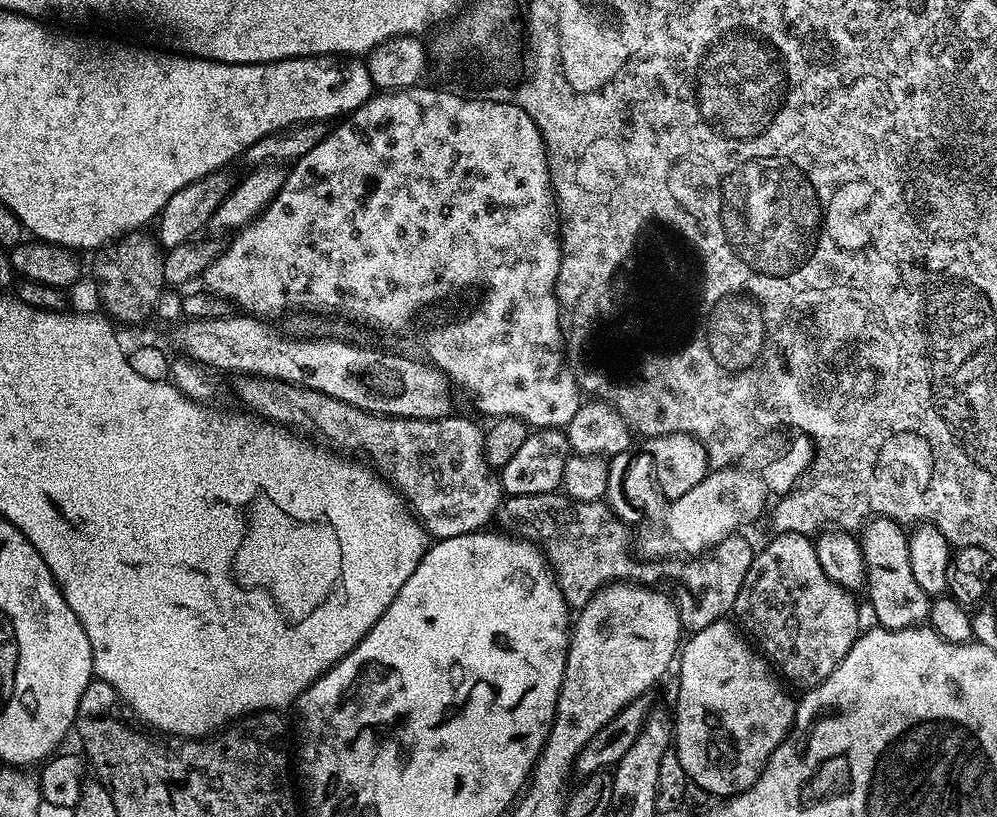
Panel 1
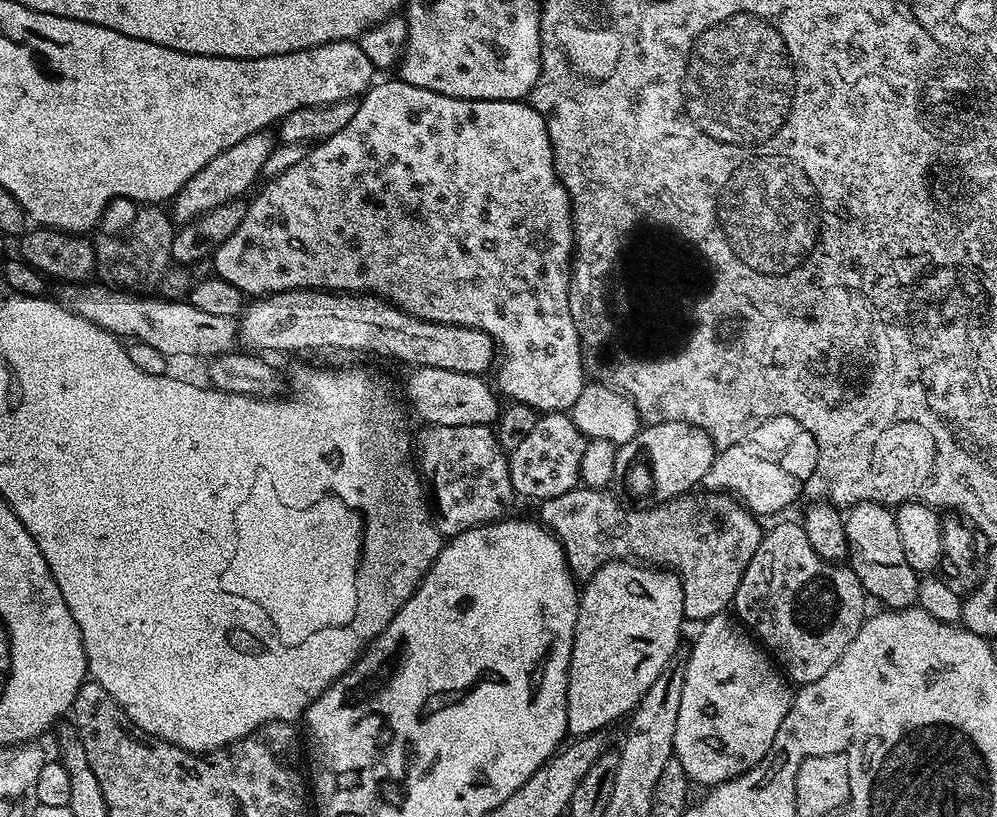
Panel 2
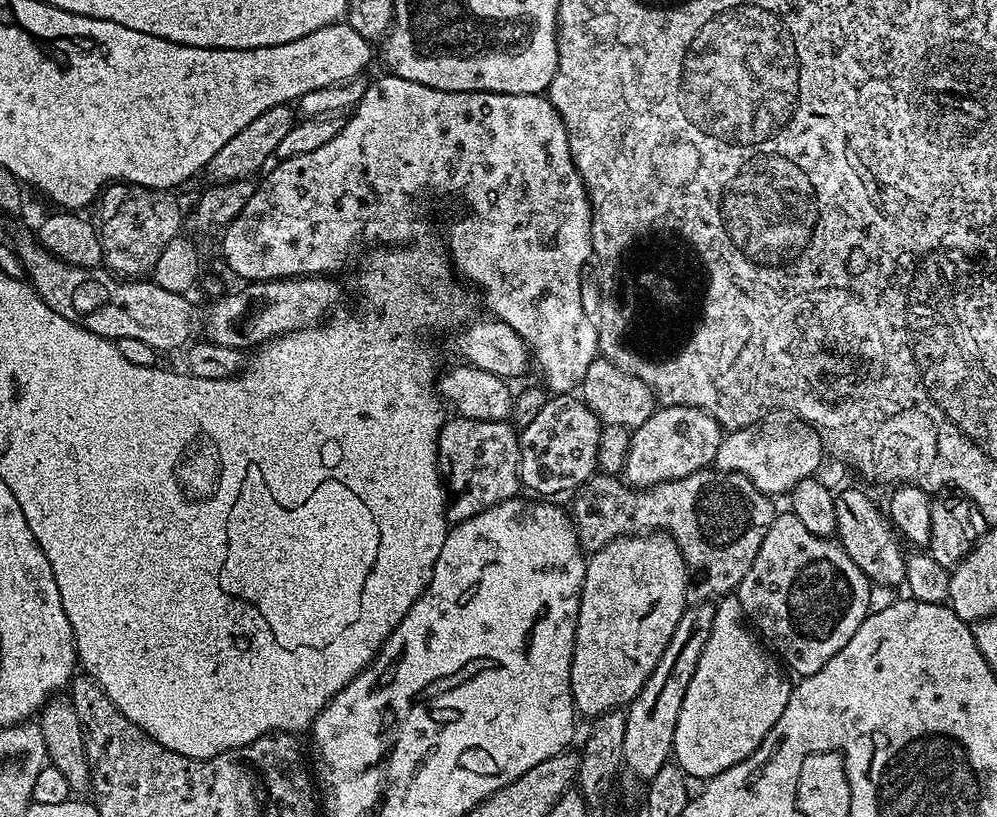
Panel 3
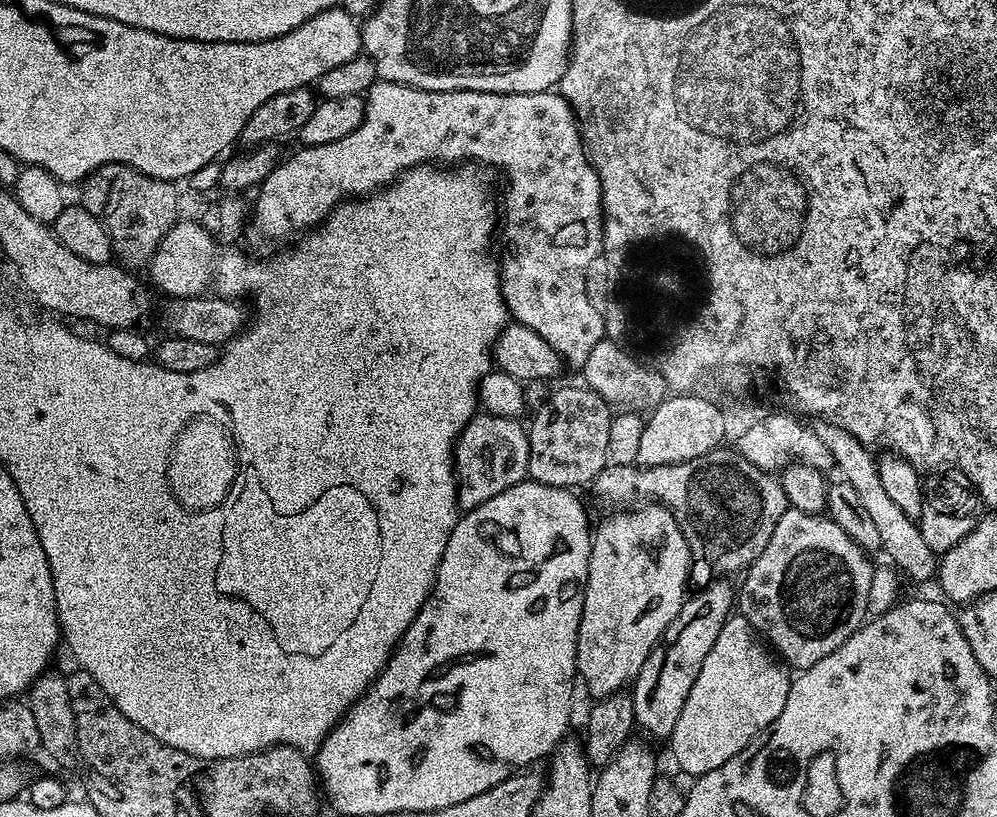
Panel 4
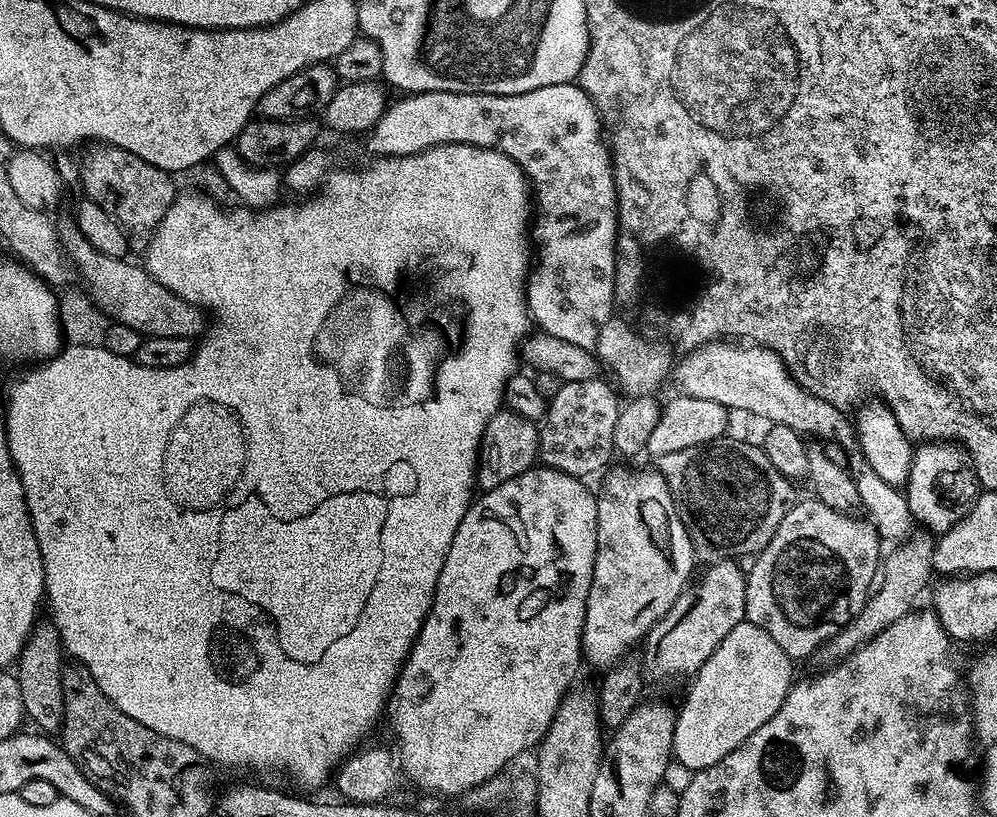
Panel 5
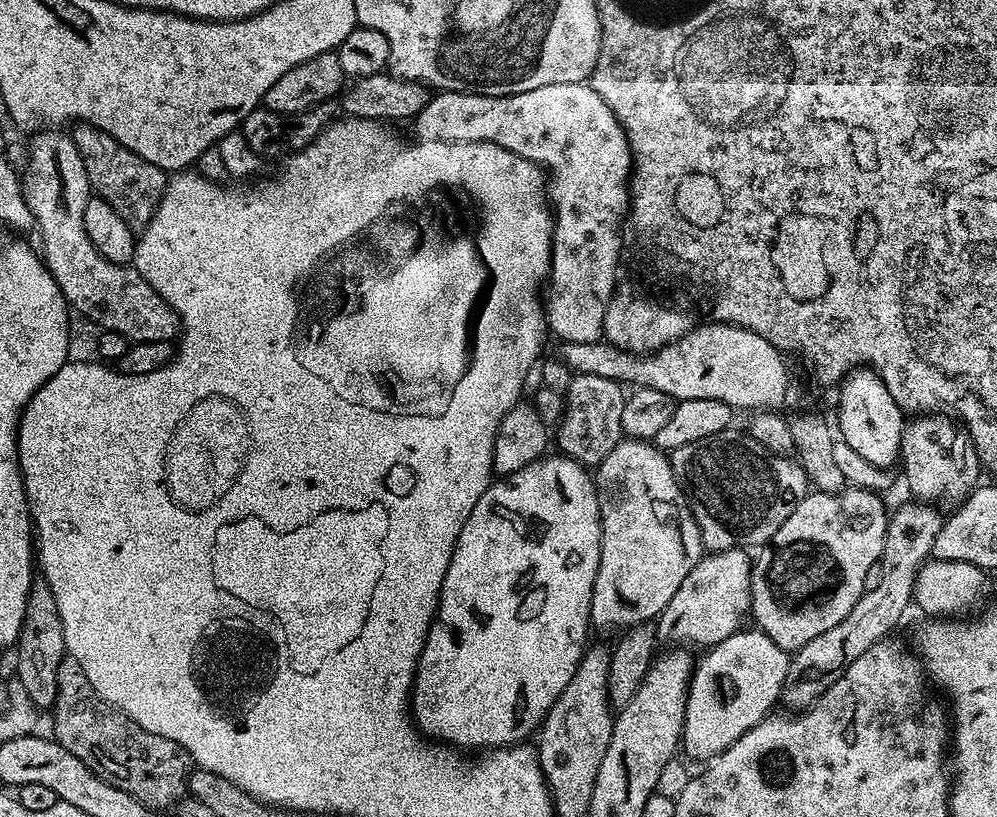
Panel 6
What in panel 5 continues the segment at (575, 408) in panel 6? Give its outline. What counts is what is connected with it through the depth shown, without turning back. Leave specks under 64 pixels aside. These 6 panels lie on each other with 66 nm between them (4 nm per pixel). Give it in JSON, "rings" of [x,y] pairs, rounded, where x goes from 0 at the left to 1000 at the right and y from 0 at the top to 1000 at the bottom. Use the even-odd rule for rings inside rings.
{"rings":[[[604,463],[586,468],[563,469],[560,482],[551,488],[541,534],[539,559],[545,572],[554,573],[570,583],[591,585],[613,567],[617,518],[622,499],[616,497],[615,474]]]}

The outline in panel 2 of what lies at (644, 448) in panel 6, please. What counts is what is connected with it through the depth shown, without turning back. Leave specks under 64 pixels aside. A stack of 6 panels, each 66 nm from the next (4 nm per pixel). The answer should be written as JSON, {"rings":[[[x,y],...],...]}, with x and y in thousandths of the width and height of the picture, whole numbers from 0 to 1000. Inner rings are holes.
{"rings":[[[617,684],[605,690],[582,725],[582,745],[576,771],[568,845],[570,901],[593,901],[595,896],[609,892],[609,886],[617,881],[625,882],[646,853],[648,845],[656,840],[656,830],[664,825],[668,814],[675,812],[677,803],[674,802],[682,788],[682,767],[685,764],[688,764],[686,723],[677,699],[635,688],[633,684]]]}

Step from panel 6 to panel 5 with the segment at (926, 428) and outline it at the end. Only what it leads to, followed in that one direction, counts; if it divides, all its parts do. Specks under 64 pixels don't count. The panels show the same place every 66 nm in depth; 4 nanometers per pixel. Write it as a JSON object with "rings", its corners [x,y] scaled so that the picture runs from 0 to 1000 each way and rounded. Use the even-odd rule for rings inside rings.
{"rings":[[[927,541],[915,554],[915,569],[909,594],[916,638],[935,654],[952,651],[979,618],[984,595],[970,553],[953,541]]]}

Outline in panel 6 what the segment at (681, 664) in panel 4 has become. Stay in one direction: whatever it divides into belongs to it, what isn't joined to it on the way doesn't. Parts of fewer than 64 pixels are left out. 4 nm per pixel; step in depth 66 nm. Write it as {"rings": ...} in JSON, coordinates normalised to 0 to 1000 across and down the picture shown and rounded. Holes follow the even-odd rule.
{"rings":[[[733,671],[727,676],[710,676],[695,689],[692,703],[684,707],[684,717],[676,732],[662,748],[657,760],[658,781],[666,791],[693,791],[709,796],[720,786],[743,772],[742,764],[754,742],[755,687],[747,672]]]}

